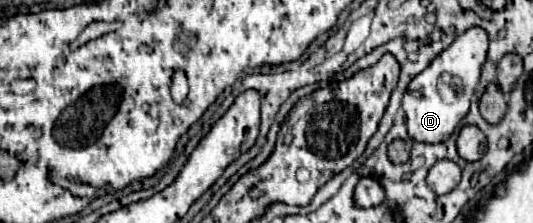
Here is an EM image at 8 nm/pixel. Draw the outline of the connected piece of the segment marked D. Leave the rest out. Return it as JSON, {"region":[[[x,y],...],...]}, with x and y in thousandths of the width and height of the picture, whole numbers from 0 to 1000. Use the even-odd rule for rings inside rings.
{"region":[[[884,121],[861,157],[846,211],[812,265],[812,283],[771,354],[756,426],[756,498],[767,614],[786,641],[831,641],[846,614],[850,578],[876,516],[884,435],[899,372],[902,291],[910,283],[917,211],[917,166],[910,130]],[[839,336],[839,345],[831,345]]]}

